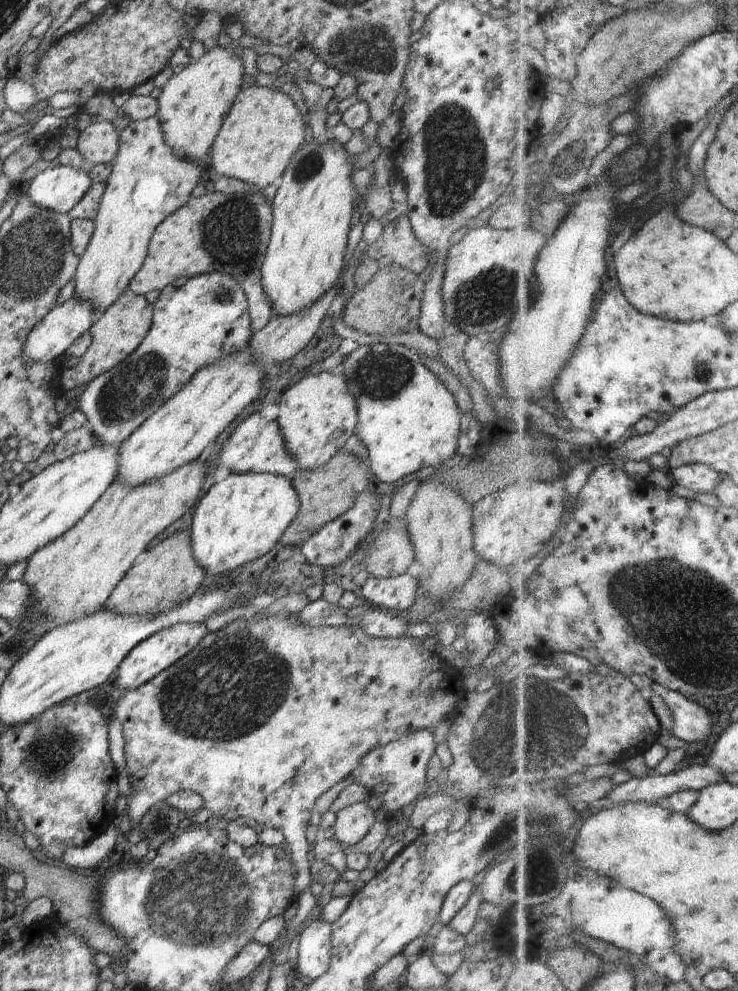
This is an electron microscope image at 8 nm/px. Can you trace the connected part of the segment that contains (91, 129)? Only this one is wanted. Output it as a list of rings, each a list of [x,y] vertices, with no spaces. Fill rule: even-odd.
[[[109,121],[92,123],[79,132],[76,150],[93,166],[112,162],[118,154],[120,133]]]

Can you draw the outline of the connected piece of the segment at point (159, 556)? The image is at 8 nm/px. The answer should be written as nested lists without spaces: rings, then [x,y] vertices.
[[[189,531],[176,532],[152,549],[145,550],[106,600],[106,610],[128,616],[158,616],[190,599],[204,582],[206,570],[192,554]]]

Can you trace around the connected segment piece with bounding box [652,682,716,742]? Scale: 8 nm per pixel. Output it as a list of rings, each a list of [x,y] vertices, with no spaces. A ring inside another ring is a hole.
[[[654,682],[652,688],[656,695],[660,695],[668,702],[668,706],[674,712],[675,736],[685,742],[703,742],[714,733],[716,724],[712,722],[712,714],[708,709],[692,698],[688,700],[685,694],[662,686],[660,683]]]

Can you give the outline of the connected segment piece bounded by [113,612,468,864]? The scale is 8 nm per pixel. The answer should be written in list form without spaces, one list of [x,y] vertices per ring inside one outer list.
[[[278,612],[272,616],[254,616],[250,620],[234,620],[218,632],[208,632],[186,656],[174,662],[170,668],[163,670],[158,676],[151,678],[146,684],[136,690],[125,690],[119,698],[115,714],[122,725],[125,738],[126,768],[132,781],[132,800],[128,804],[125,829],[138,826],[141,818],[158,802],[162,802],[171,794],[180,791],[192,791],[202,796],[203,808],[208,808],[213,816],[235,821],[246,817],[258,828],[276,828],[284,834],[285,846],[289,850],[292,862],[298,864],[300,857],[305,857],[310,850],[306,838],[312,812],[315,810],[316,800],[325,791],[344,780],[356,770],[363,756],[372,748],[384,746],[402,738],[404,734],[416,730],[432,731],[446,716],[452,714],[460,700],[466,698],[462,679],[465,674],[430,652],[423,646],[423,641],[414,637],[404,638],[370,638],[362,632],[359,625],[342,626],[306,626],[298,622],[298,618],[290,612]]]

